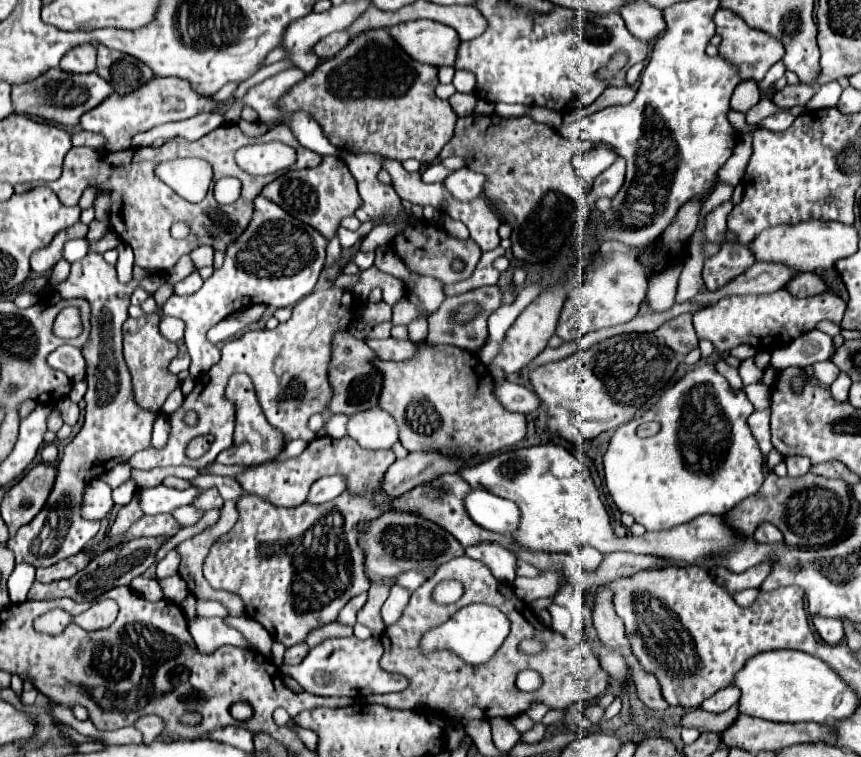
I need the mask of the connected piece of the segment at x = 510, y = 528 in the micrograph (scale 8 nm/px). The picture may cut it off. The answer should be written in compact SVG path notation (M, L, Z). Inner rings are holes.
M473 489L465 499L465 507L469 517L483 529L505 535L511 535L519 529L519 507L513 501L491 495L489 491Z

